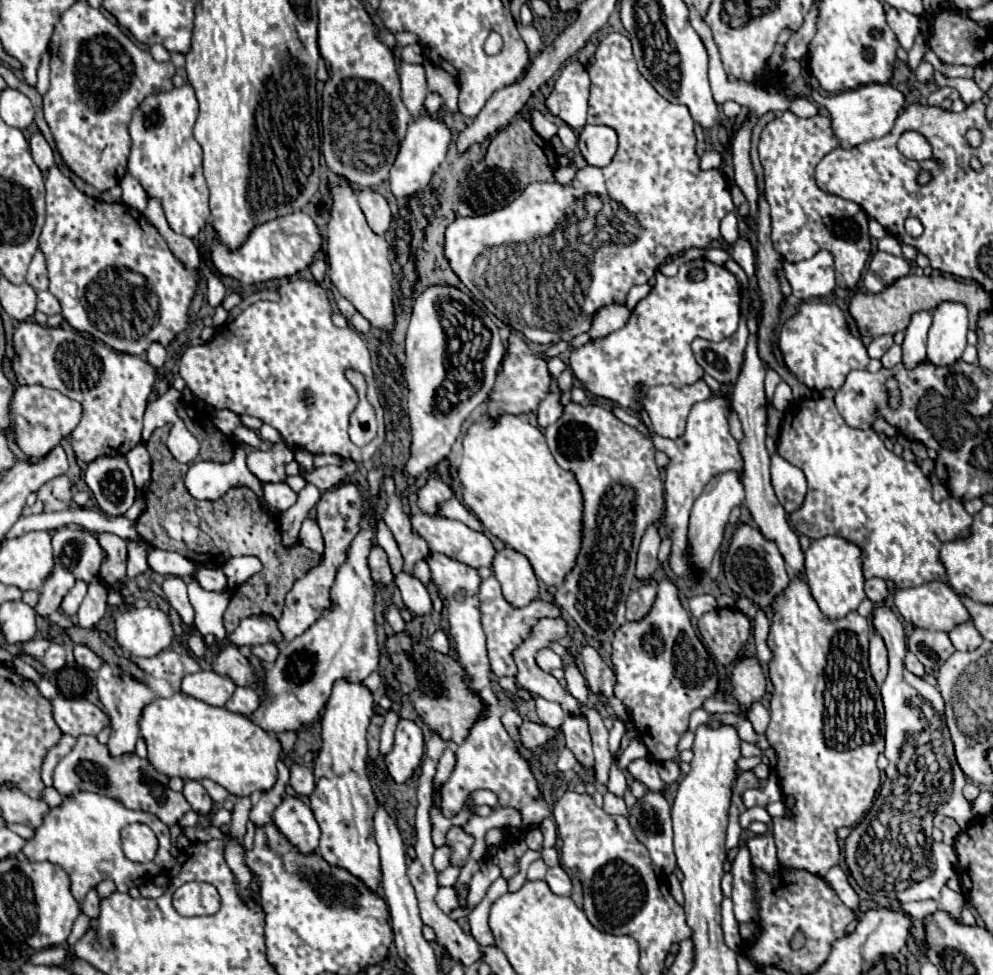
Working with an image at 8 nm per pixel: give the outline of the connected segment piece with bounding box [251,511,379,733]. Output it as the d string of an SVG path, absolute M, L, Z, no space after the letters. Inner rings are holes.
M369 511L363 513L359 533L347 549L347 559L337 567L335 583L331 587L331 607L313 623L303 635L279 649L279 657L269 669L269 683L265 685L265 699L251 715L251 721L267 733L299 731L311 725L325 707L333 683L349 679L349 683L363 681L379 665L379 645L375 633L375 583L367 565L369 551L375 541L375 521Z

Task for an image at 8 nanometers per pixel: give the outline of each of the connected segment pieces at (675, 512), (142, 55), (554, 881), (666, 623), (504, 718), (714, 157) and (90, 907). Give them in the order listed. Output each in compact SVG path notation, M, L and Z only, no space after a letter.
M711 397L707 401L695 403L689 419L687 419L687 431L679 439L665 439L653 433L653 445L667 453L669 463L665 467L665 515L663 515L663 527L659 531L661 539L671 539L671 555L669 555L669 569L675 577L681 577L689 583L701 583L705 579L699 569L693 567L689 561L689 537L687 537L687 525L689 525L689 513L693 507L693 501L701 495L707 481L723 471L737 469L741 471L743 459L739 455L737 441L729 433L727 423L727 401L721 397Z
M79 1L69 11L65 11L55 25L51 43L51 87L43 97L45 121L57 143L57 151L63 163L85 183L93 185L97 191L107 191L123 179L127 171L127 155L131 139L127 125L131 121L131 111L153 91L171 89L171 77L175 67L171 63L157 63L147 51L139 49L115 23L111 23L99 9L93 9L87 1Z
M561 865L549 867L549 869L547 869L547 875L545 875L545 881L549 883L551 891L557 893L557 895L569 895L569 893L571 893L571 879L569 879L569 875L563 871Z
M667 577L661 579L657 583L657 599L655 599L651 611L641 621L623 625L615 633L615 639L613 639L613 669L617 675L615 695L627 705L631 721L635 723L637 733L639 733L641 741L645 743L649 757L653 761L661 763L665 759L675 759L675 761L679 759L677 741L687 731L691 711L699 709L701 703L707 697L713 697L713 693L717 691L715 663L713 665L707 665L707 663L709 663L709 653L703 647L703 643L699 641L695 629L691 627L689 613L683 609L681 599L679 599L679 589Z
M507 709L507 711L501 715L501 723L503 723L503 727L507 729L507 733L513 735L513 741L515 741L517 747L521 749L521 743L519 743L519 737L517 737L517 729L519 729L519 725L523 723L523 719L519 717L519 713L517 713L515 709Z
M709 151L709 153L705 153L705 155L701 157L701 163L699 163L699 167L701 167L703 171L717 169L719 165L721 165L721 155L719 155L717 151Z
M95 887L89 891L89 895L85 897L85 901L81 903L81 909L89 917L97 917L99 915L99 895L97 895L97 889Z

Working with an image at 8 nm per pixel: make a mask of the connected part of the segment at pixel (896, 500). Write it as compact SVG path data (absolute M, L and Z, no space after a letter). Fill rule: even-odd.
M803 399L791 405L790 412L793 417L791 429L781 429L777 453L791 465L799 467L809 485L803 505L789 515L793 527L809 539L837 533L853 541L861 549L865 579L891 579L897 587L917 587L929 581L947 583L947 573L939 559L939 551L945 541L957 541L969 535L973 517L965 511L963 503L955 501L953 497L935 503L931 499L931 483L927 477L923 477L919 465L907 463L889 451L873 429L851 429L841 419L831 399Z

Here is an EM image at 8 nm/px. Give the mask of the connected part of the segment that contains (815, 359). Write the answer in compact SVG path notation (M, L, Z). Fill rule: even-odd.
M803 301L797 305L797 313L789 317L779 335L779 349L787 369L809 389L841 389L845 377L853 369L865 369L869 363L865 343L849 329L845 313L835 303Z

